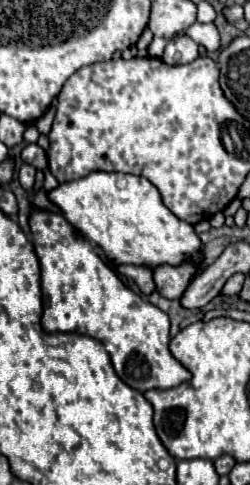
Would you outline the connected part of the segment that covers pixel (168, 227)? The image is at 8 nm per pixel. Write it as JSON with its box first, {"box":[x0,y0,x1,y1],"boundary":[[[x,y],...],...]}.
{"box":[48,171,204,265],"boundary":[[[94,171],[88,177],[60,185],[48,195],[62,207],[62,215],[68,223],[72,223],[84,239],[98,245],[114,263],[180,265],[192,261],[192,257],[204,249],[194,227],[178,219],[162,203],[160,191],[144,177]]]}

